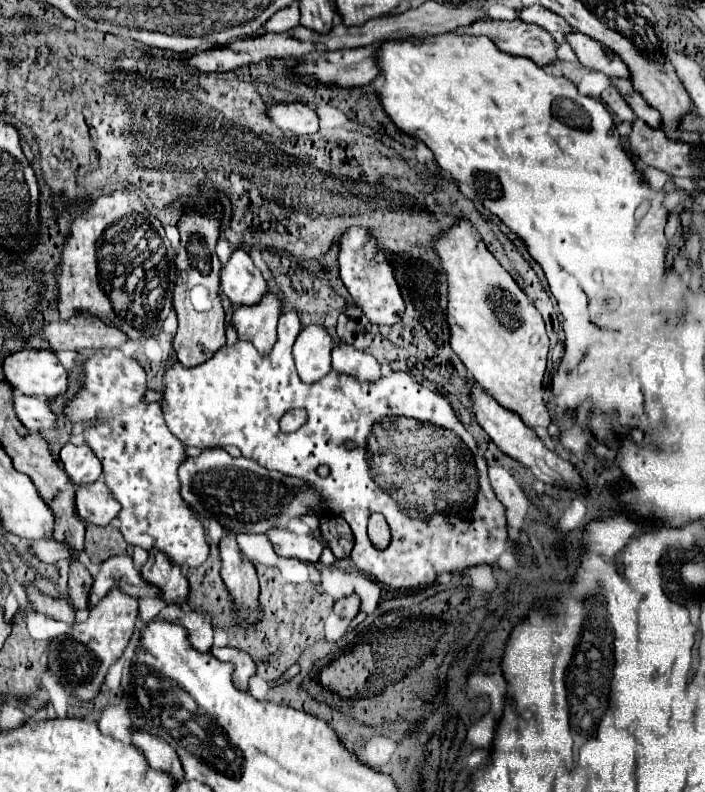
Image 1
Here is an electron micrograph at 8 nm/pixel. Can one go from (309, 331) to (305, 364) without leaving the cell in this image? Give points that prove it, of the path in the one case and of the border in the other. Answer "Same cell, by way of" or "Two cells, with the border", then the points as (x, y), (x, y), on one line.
Same cell, by way of (304, 363)

